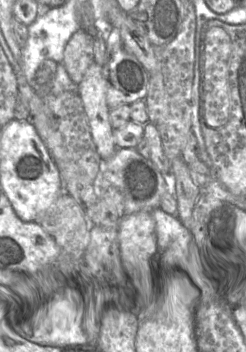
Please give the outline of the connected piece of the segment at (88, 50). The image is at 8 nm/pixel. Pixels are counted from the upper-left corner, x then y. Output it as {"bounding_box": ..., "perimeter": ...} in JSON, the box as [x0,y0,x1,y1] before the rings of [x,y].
{"bounding_box":[64,29,95,85],"perimeter":[[[84,29],[75,32],[64,50],[64,65],[70,79],[79,85],[90,64],[94,62],[95,37]]]}

